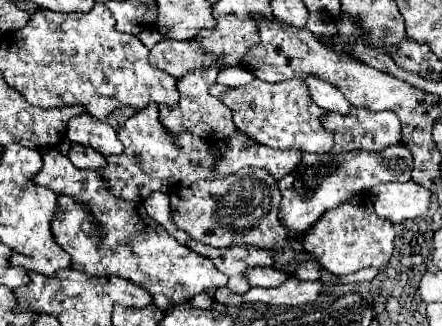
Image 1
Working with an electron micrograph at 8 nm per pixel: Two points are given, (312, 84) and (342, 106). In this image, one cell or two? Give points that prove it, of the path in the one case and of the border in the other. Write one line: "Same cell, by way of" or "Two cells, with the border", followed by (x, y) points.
Same cell, by way of (325, 100)

